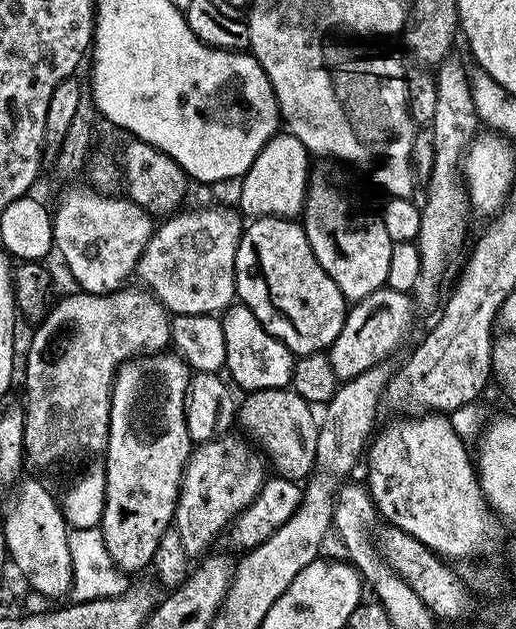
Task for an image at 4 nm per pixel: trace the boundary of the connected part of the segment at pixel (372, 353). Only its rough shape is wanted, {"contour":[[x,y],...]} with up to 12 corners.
{"contour":[[410,293],[347,308],[328,350],[339,382],[393,358],[414,325]]}

